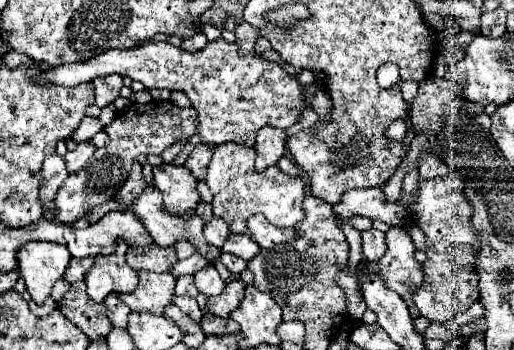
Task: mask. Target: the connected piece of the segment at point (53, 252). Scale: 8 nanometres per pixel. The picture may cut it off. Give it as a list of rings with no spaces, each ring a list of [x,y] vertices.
[[[26,242],[20,246],[18,272],[26,282],[26,290],[36,304],[44,304],[56,280],[62,278],[70,262],[70,252],[54,242]]]

